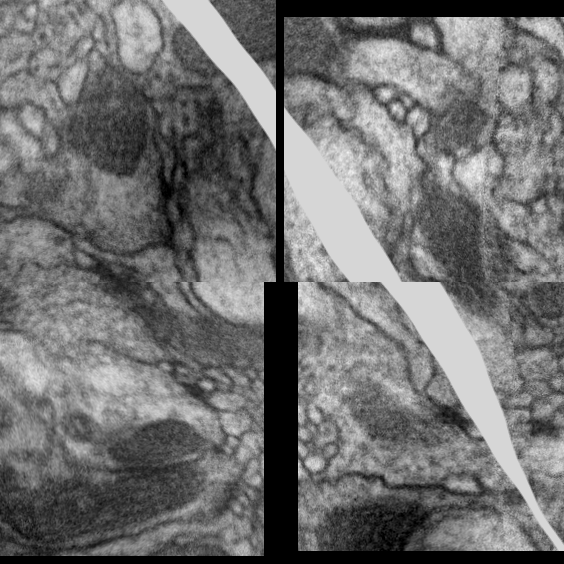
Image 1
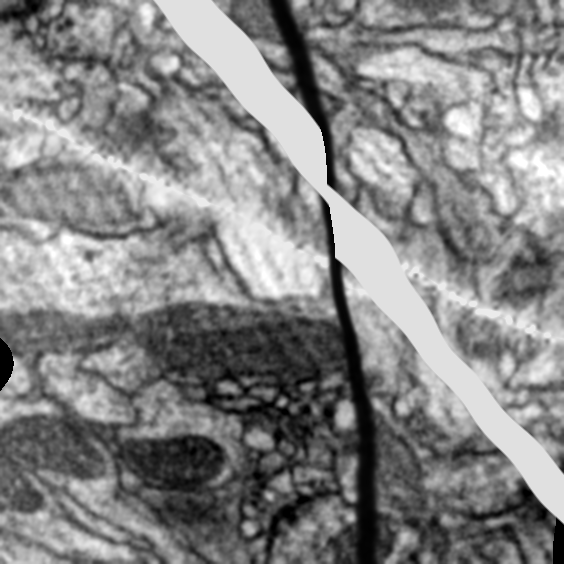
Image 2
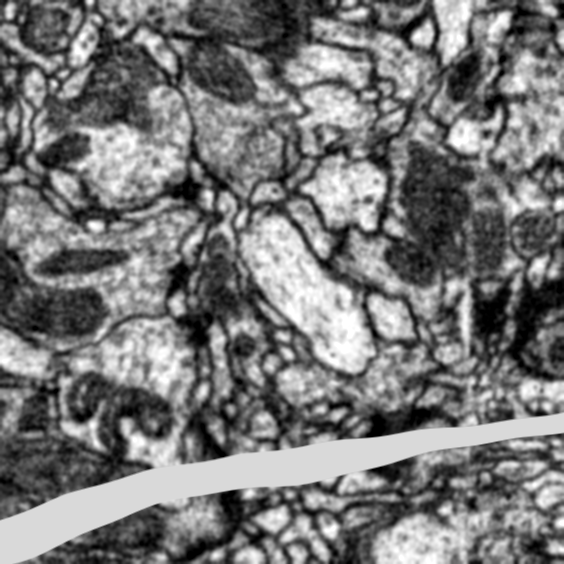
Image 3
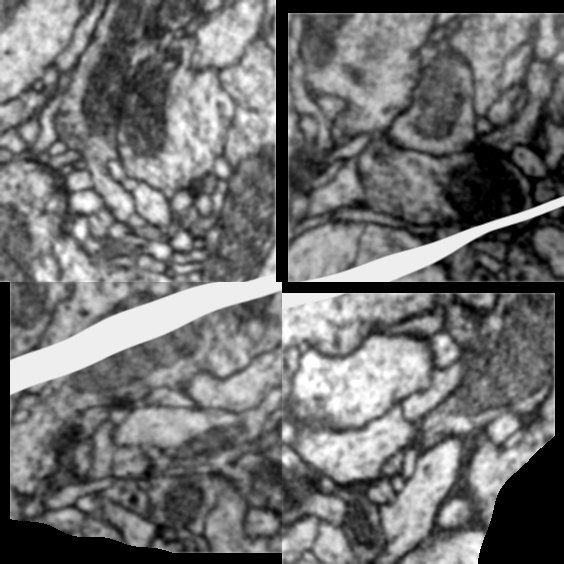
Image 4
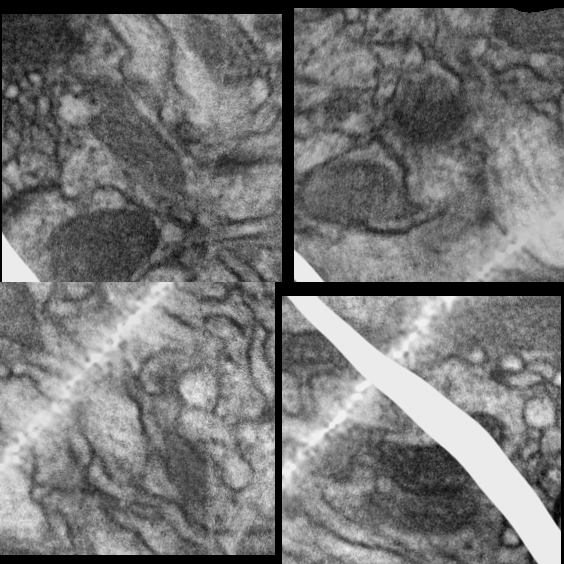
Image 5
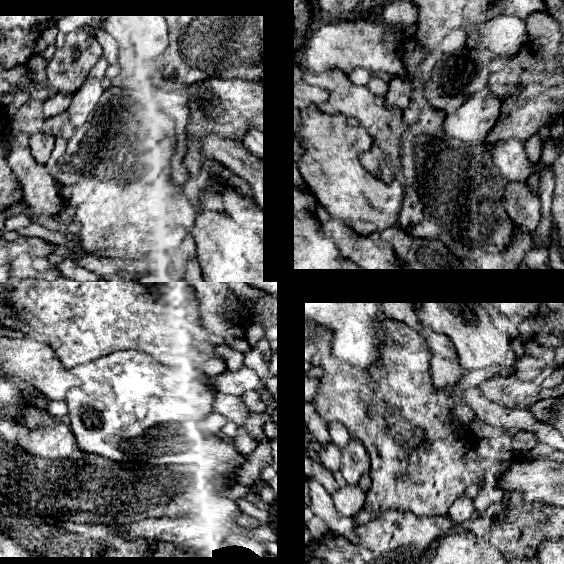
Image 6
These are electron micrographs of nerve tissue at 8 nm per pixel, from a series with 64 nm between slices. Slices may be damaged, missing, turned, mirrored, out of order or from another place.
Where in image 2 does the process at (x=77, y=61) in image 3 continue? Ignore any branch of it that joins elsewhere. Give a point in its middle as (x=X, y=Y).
(x=69, y=107)

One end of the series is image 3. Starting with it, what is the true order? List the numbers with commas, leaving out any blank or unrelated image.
3, 6, 1, 4, 5, 2

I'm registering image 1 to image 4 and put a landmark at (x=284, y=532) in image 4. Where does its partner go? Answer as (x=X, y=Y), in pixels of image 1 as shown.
(x=486, y=218)

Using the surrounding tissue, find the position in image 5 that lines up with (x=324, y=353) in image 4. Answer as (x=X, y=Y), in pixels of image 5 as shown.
(x=33, y=465)

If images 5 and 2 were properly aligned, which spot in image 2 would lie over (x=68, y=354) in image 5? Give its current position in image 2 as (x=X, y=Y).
(x=325, y=74)

